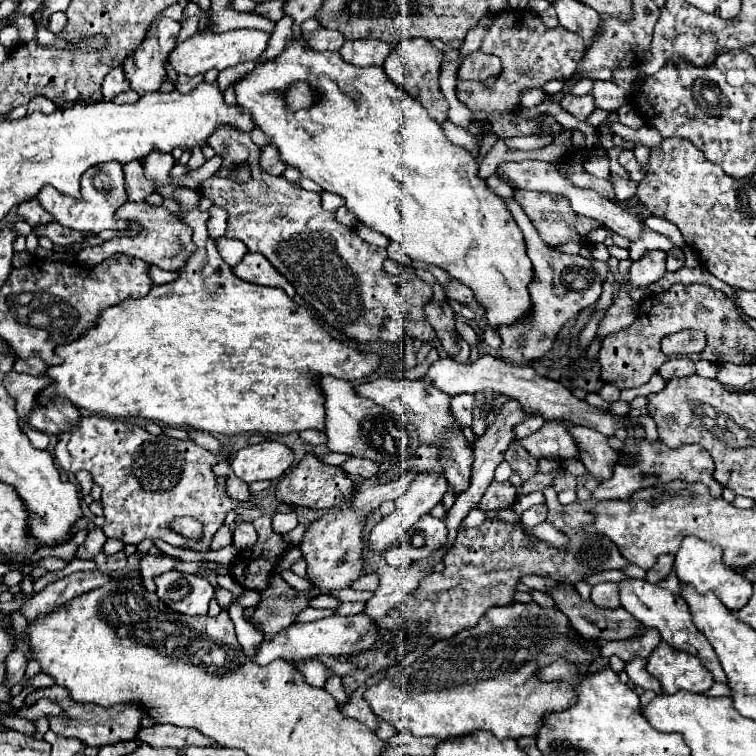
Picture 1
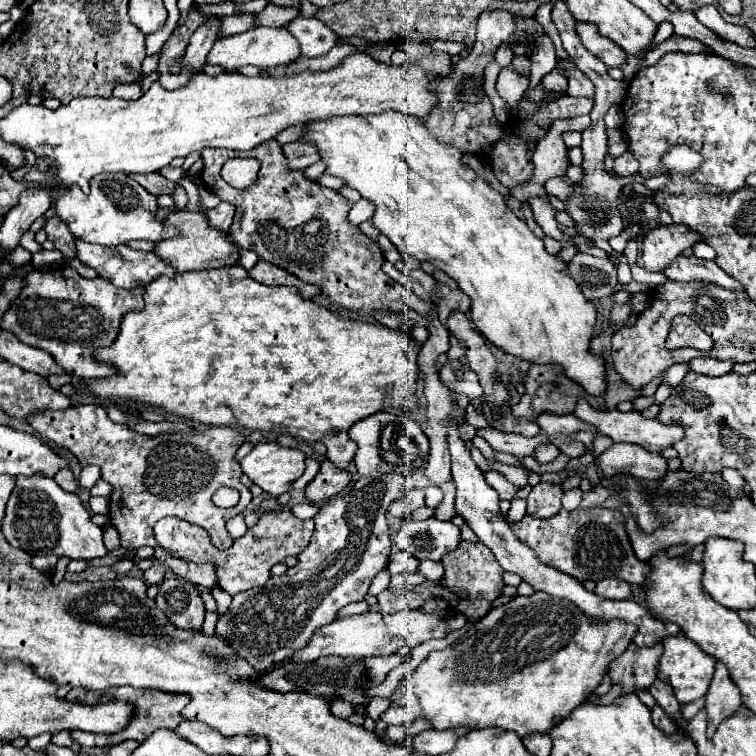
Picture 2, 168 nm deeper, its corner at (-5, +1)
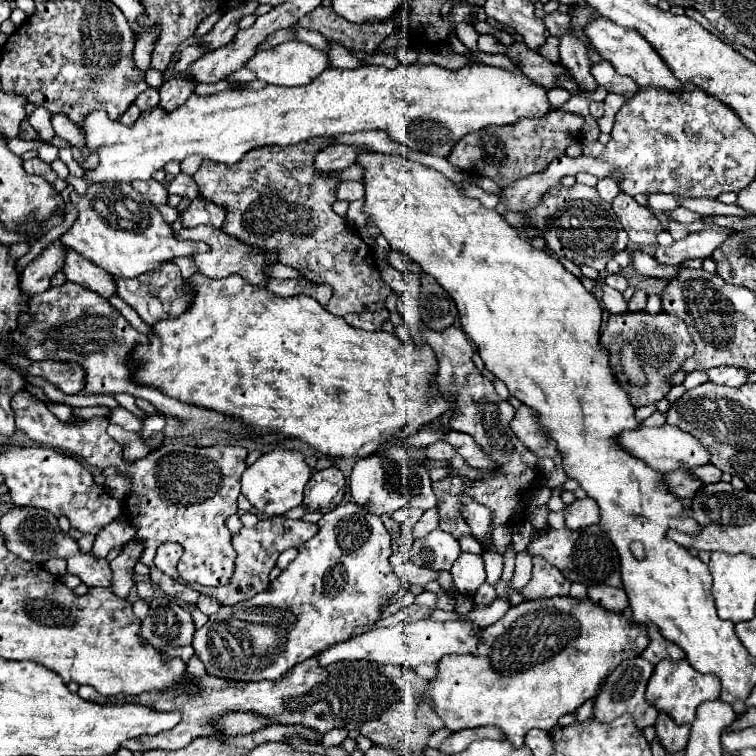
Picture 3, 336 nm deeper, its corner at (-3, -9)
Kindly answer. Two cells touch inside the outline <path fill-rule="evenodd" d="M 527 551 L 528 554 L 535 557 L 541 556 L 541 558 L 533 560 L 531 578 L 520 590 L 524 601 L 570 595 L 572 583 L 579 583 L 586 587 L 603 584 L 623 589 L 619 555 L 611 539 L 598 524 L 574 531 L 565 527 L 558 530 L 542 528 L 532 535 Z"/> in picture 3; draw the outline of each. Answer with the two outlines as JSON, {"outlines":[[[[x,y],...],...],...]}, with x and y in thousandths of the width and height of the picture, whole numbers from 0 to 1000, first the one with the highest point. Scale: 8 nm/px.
{"outlines":[[[[791,693],[753,701],[742,698],[717,698],[704,708],[697,726],[704,735],[716,735],[725,746],[734,749],[757,771],[766,771],[775,776],[798,772],[824,779],[821,769],[819,734],[802,704]]],[[[710,738],[705,741],[705,757],[696,775],[688,784],[693,795],[712,794],[710,791],[729,791],[738,787],[754,787],[757,770],[724,741]]]]}

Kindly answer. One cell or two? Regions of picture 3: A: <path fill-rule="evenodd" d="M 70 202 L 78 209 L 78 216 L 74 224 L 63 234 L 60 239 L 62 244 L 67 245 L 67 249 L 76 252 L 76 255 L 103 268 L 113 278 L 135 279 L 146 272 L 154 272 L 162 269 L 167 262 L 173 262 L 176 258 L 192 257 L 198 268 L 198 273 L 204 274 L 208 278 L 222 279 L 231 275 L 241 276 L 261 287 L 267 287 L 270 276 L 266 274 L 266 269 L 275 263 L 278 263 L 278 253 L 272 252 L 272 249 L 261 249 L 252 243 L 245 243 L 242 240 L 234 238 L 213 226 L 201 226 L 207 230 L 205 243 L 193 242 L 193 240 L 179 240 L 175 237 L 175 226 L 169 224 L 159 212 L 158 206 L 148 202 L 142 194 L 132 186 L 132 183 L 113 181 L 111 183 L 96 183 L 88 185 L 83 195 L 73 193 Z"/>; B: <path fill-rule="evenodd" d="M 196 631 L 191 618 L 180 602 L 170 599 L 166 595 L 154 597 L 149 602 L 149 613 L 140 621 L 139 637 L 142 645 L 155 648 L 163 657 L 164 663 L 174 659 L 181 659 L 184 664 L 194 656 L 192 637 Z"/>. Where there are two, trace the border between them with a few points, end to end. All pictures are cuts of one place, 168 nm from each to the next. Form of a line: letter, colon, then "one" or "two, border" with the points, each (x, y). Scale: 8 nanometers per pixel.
A: two, border (206, 242), (209, 247), (207, 251), (198, 252), (191, 256)
B: one

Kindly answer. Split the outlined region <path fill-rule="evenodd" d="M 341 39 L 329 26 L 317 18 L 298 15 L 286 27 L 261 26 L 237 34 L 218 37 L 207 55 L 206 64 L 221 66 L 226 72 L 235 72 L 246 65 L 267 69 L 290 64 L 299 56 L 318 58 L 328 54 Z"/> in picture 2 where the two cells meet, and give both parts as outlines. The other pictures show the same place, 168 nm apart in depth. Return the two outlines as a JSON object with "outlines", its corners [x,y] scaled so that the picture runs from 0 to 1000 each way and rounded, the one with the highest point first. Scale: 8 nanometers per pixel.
{"outlines":[[[[394,20],[378,33],[393,53],[399,74],[421,77],[434,71],[451,52],[419,24]]],[[[341,33],[341,36],[325,42],[290,48],[274,73],[272,85],[292,87],[299,95],[311,95],[315,90],[328,85],[335,85],[335,87],[344,91],[353,91],[384,85],[384,82],[388,82],[398,73],[393,53],[388,49],[388,45],[382,44],[378,36]]]]}

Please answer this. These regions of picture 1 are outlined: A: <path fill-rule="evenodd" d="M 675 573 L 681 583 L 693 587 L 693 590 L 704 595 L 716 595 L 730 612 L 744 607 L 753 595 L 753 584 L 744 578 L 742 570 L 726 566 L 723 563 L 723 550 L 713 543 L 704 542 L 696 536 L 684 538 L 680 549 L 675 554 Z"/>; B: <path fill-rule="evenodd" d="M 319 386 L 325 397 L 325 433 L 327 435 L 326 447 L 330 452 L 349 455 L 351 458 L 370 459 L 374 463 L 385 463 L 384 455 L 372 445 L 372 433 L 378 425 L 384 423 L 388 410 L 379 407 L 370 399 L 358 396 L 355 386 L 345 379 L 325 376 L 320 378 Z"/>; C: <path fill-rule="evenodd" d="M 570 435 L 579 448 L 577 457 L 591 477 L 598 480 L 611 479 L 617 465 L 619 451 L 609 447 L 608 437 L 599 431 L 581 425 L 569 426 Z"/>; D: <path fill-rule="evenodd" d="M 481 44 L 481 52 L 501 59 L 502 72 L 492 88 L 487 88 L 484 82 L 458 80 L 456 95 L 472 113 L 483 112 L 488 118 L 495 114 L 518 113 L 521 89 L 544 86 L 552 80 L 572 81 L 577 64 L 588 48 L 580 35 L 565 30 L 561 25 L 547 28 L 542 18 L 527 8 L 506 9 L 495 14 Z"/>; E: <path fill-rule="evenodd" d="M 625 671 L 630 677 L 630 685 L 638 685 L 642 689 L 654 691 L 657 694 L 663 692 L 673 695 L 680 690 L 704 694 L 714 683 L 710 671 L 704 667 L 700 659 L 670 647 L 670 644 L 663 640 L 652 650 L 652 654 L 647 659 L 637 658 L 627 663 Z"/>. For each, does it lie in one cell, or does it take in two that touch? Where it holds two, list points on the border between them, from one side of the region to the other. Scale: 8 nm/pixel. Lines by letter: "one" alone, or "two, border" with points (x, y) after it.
A: one
B: one
C: one
D: one
E: two, border (647, 659), (646, 669), (659, 682), (663, 691)

